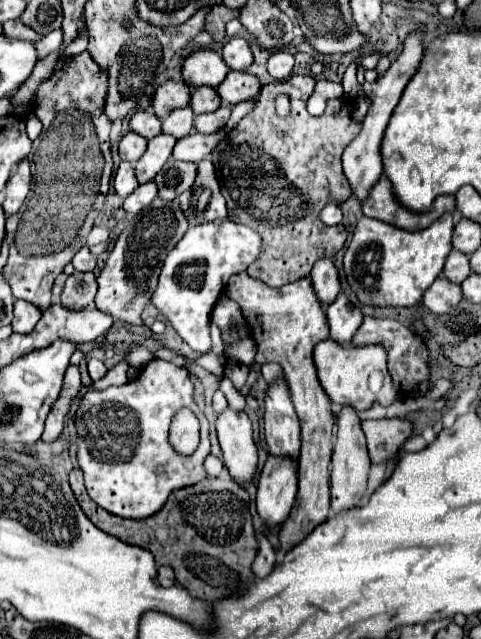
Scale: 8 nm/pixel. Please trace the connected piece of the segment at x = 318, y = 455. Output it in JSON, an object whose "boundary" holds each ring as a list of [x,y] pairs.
{"boundary":[[[246,272],[234,274],[228,282],[228,292],[234,302],[242,306],[250,336],[258,344],[256,364],[276,362],[286,370],[292,402],[302,426],[302,456],[298,460],[298,496],[296,504],[282,524],[278,538],[290,548],[302,542],[316,526],[330,516],[330,454],[332,454],[332,404],[326,400],[326,392],[318,384],[312,350],[318,342],[328,338],[328,324],[324,308],[318,304],[308,278],[296,280],[282,288],[270,288],[262,280],[248,276]]]}

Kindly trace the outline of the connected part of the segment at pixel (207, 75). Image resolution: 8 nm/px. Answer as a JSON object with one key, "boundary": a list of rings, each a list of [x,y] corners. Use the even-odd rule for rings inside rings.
{"boundary":[[[196,48],[182,66],[182,80],[190,88],[210,86],[218,88],[228,74],[228,66],[222,56],[212,48]]]}

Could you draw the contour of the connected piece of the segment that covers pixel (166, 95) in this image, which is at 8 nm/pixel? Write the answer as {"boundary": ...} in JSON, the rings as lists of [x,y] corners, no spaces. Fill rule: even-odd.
{"boundary":[[[168,80],[164,84],[160,84],[154,92],[152,98],[152,108],[154,114],[160,118],[166,118],[172,110],[176,108],[186,108],[190,100],[190,90],[186,84],[182,84],[182,80]]]}

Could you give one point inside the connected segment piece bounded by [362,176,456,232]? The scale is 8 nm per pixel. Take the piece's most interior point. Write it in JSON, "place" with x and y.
{"place":[381,204]}

